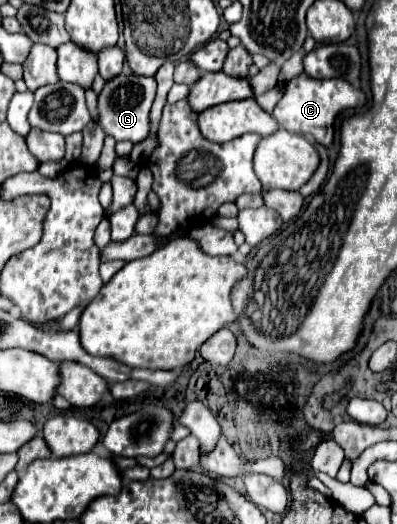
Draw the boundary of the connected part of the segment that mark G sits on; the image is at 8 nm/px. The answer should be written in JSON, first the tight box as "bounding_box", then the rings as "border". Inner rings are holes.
{"bounding_box":[99,73,157,143],"border":[[[121,73],[119,77],[107,81],[99,95],[99,115],[101,115],[99,127],[107,135],[113,135],[117,141],[131,141],[131,143],[143,141],[151,131],[149,113],[155,99],[155,91],[157,91],[155,77],[137,77]]]}

